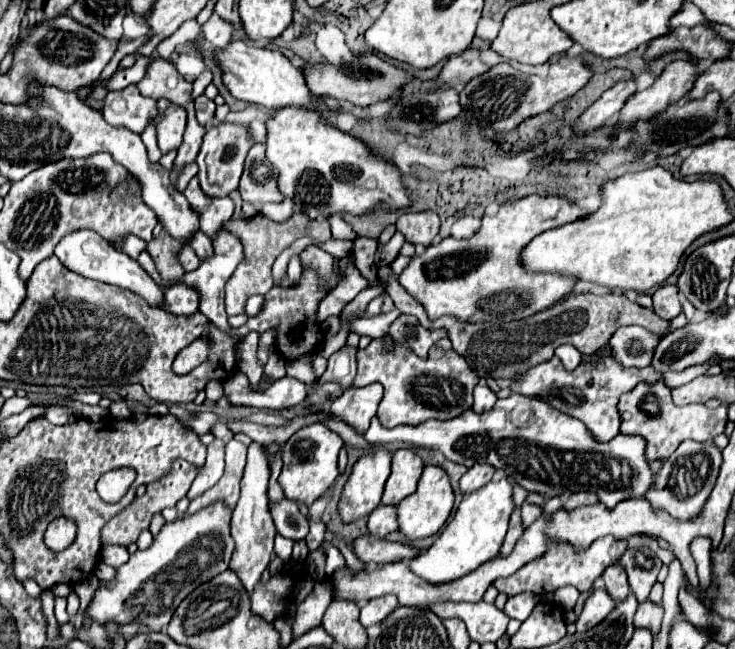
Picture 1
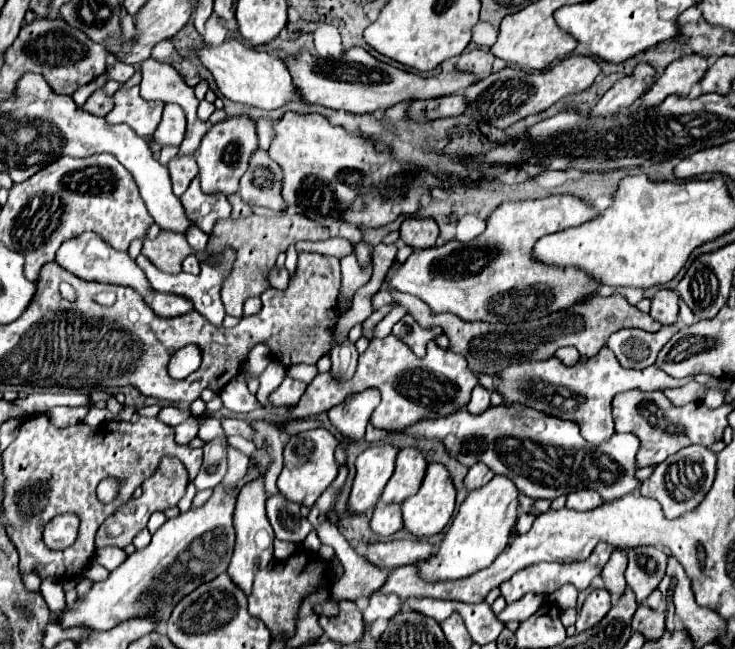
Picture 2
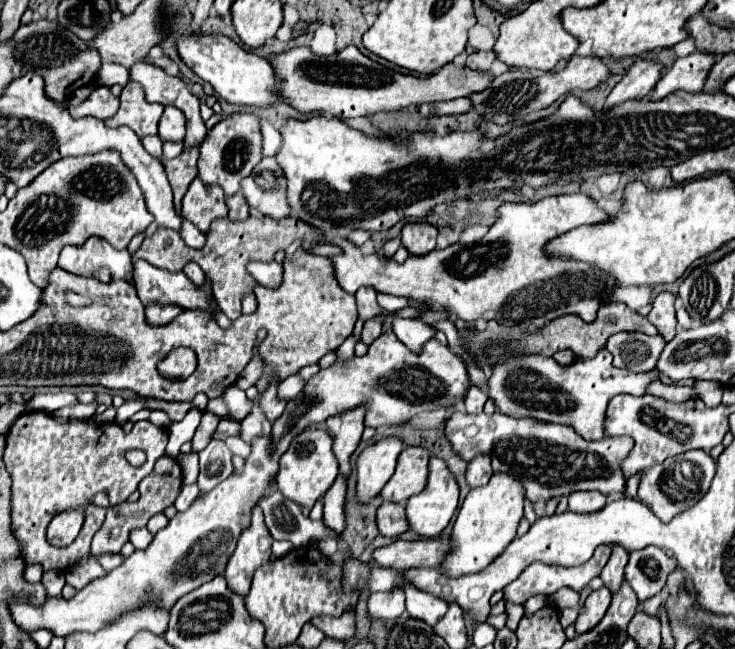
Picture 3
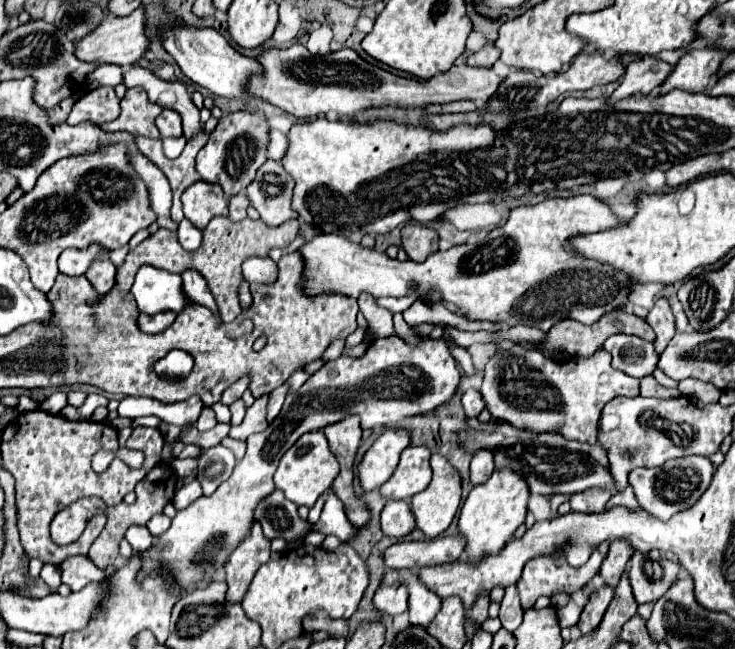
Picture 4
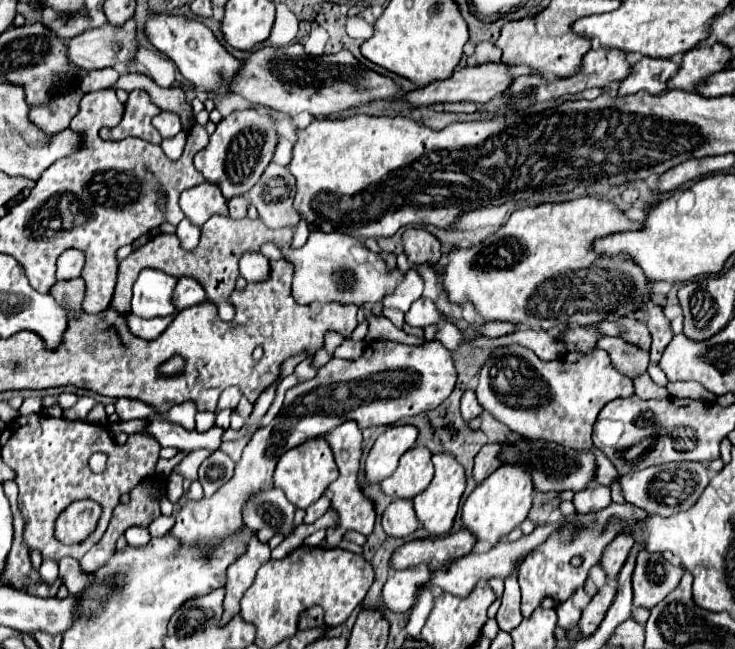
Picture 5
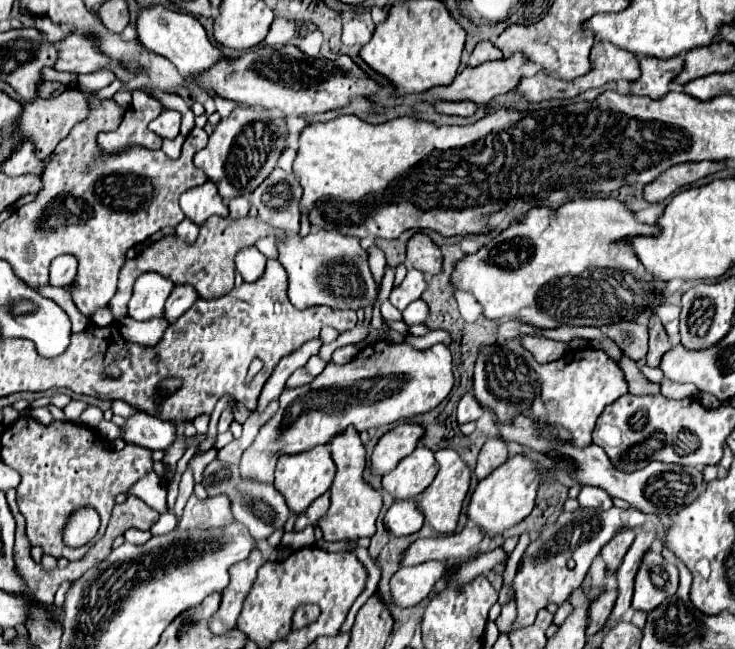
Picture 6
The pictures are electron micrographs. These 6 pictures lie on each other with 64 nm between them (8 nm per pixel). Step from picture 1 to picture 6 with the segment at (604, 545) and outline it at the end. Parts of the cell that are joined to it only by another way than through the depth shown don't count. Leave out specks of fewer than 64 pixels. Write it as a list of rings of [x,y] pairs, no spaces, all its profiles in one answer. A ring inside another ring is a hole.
[[[578,508],[574,512],[562,512],[554,524],[546,526],[536,540],[532,540],[518,564],[518,572],[514,576],[514,592],[516,592],[516,620],[512,630],[526,628],[534,624],[538,610],[546,608],[550,602],[562,604],[584,580],[592,560],[600,554],[602,546],[610,542],[610,538],[624,526],[638,528],[650,520],[650,514],[644,514],[636,508],[616,508],[610,510],[594,510],[594,508]],[[568,560],[574,560],[574,570],[568,568]]]

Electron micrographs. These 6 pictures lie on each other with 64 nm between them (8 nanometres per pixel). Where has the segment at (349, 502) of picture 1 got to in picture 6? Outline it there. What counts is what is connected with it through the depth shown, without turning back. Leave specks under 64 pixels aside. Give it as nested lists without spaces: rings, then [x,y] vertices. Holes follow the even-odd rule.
[[[398,424],[386,432],[372,452],[372,472],[378,476],[388,474],[402,458],[414,452],[422,436],[424,428],[418,424]]]

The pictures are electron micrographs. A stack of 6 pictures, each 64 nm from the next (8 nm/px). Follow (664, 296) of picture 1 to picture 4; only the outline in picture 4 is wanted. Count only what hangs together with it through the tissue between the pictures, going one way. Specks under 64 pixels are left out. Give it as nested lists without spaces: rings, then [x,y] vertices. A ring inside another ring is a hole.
[[[664,298],[656,300],[654,308],[652,308],[652,310],[648,312],[648,316],[646,316],[646,322],[648,322],[650,328],[656,332],[656,340],[654,340],[656,354],[662,354],[664,348],[668,346],[668,342],[672,340],[672,336],[676,334],[674,316],[672,316],[672,310],[670,310],[668,300],[664,300]]]

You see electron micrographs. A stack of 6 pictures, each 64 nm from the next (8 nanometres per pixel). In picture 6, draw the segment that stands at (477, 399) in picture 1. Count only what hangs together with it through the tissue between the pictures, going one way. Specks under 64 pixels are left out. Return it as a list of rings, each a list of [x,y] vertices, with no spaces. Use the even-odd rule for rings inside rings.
[[[464,394],[462,400],[460,400],[460,404],[458,404],[458,412],[456,412],[458,424],[476,422],[480,416],[482,416],[482,408],[480,408],[480,404],[476,402],[476,398],[474,398],[472,394]]]

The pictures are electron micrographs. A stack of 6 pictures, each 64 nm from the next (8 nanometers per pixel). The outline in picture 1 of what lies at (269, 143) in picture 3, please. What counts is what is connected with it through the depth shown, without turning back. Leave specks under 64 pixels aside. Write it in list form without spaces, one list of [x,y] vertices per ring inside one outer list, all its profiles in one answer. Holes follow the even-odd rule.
[[[254,120],[250,124],[250,132],[252,132],[252,138],[256,142],[262,142],[264,144],[264,140],[266,140],[266,122],[264,120]]]

